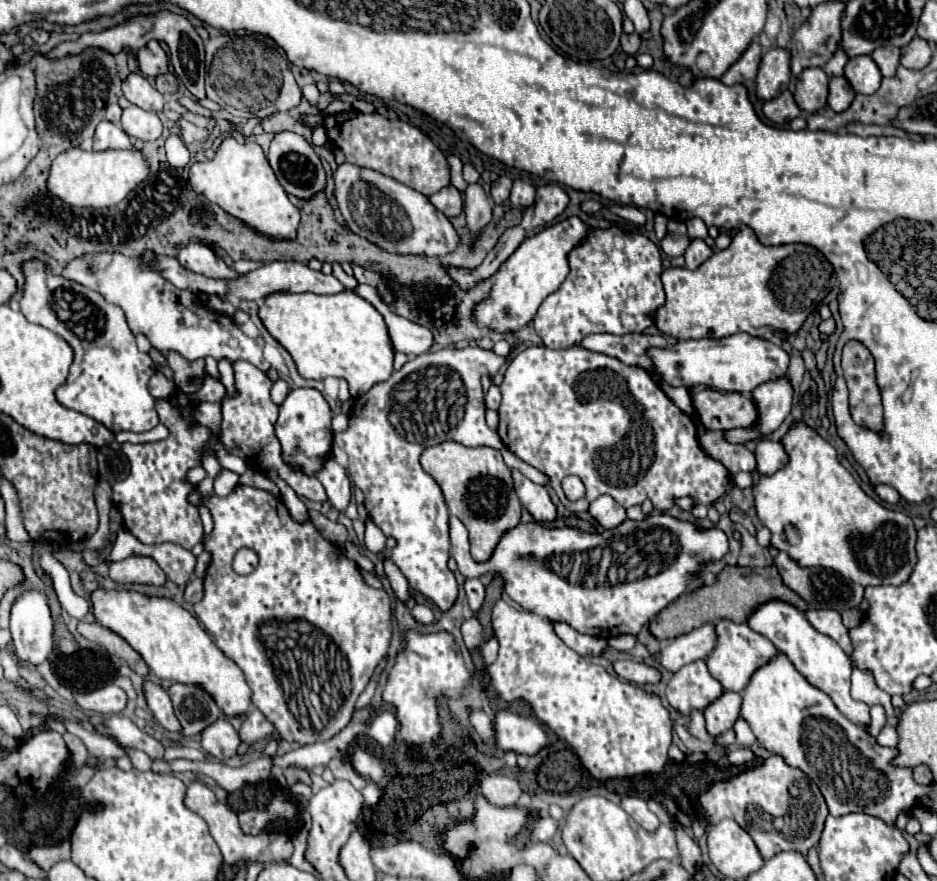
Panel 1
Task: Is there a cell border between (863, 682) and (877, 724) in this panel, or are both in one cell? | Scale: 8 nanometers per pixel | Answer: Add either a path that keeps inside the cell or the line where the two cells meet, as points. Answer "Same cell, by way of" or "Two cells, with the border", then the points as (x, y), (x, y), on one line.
Two cells, with the border (870, 706), (876, 704), (882, 705), (884, 707), (884, 710), (886, 711), (886, 718), (888, 724)

